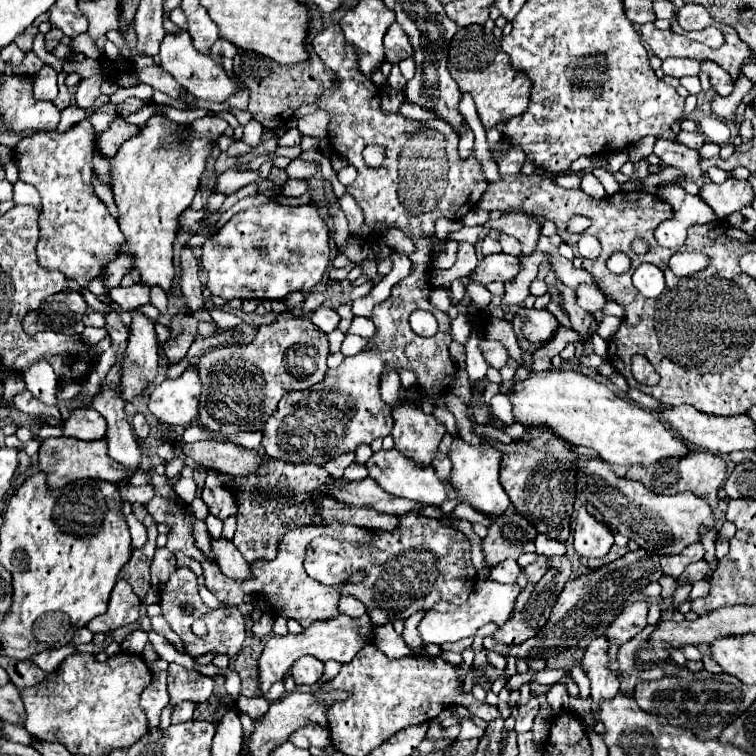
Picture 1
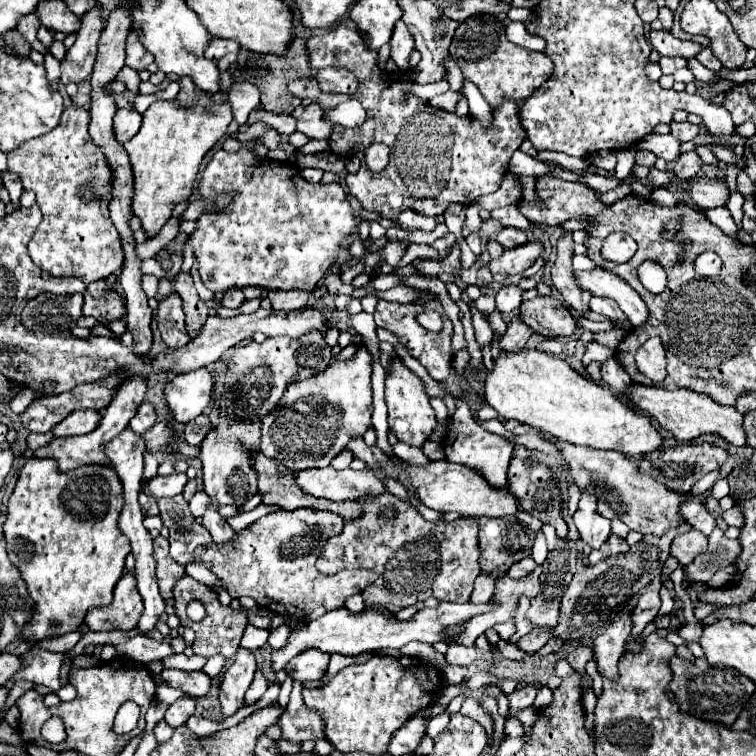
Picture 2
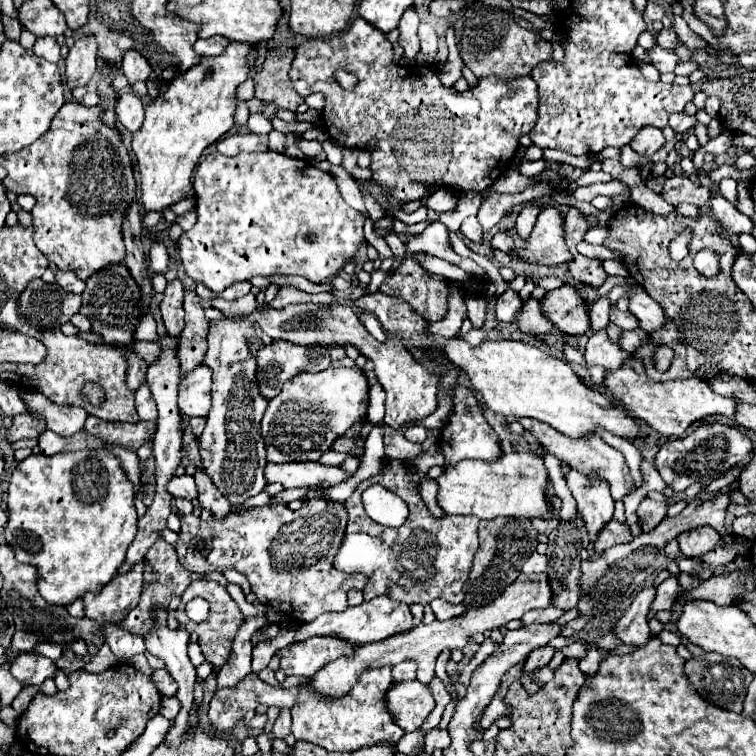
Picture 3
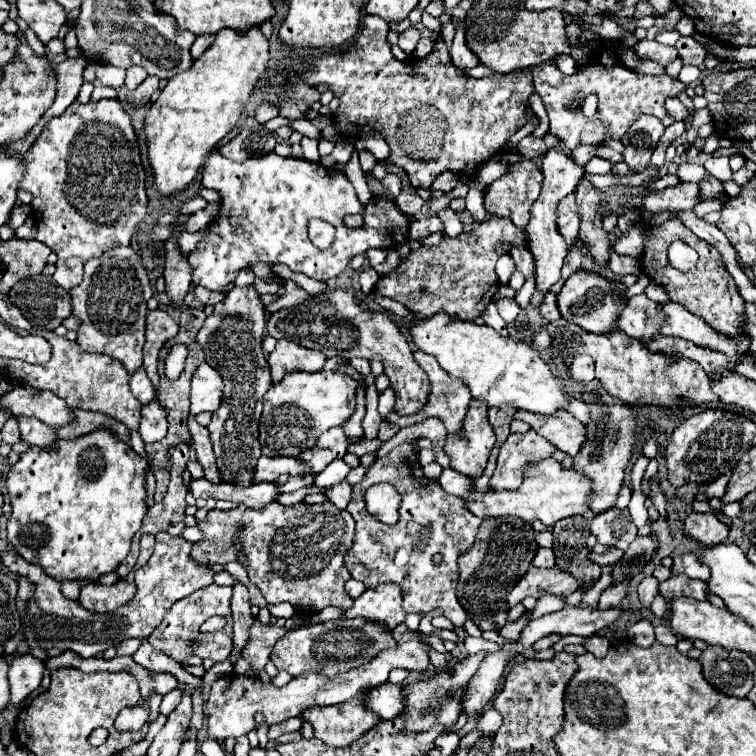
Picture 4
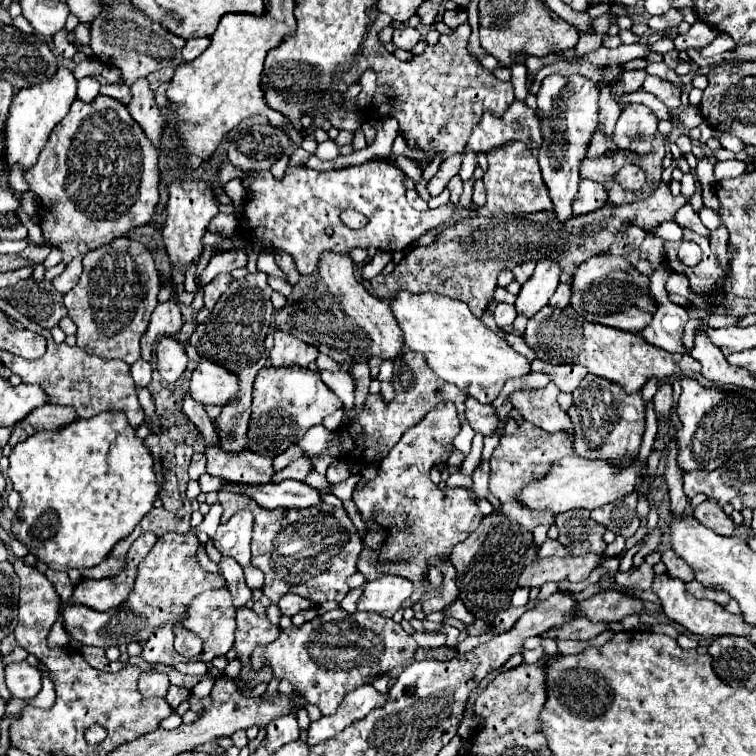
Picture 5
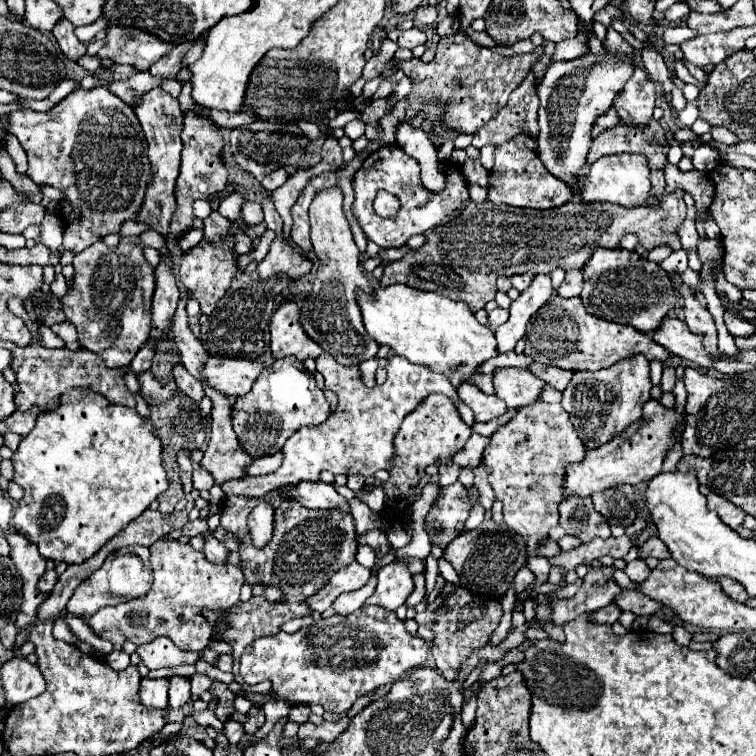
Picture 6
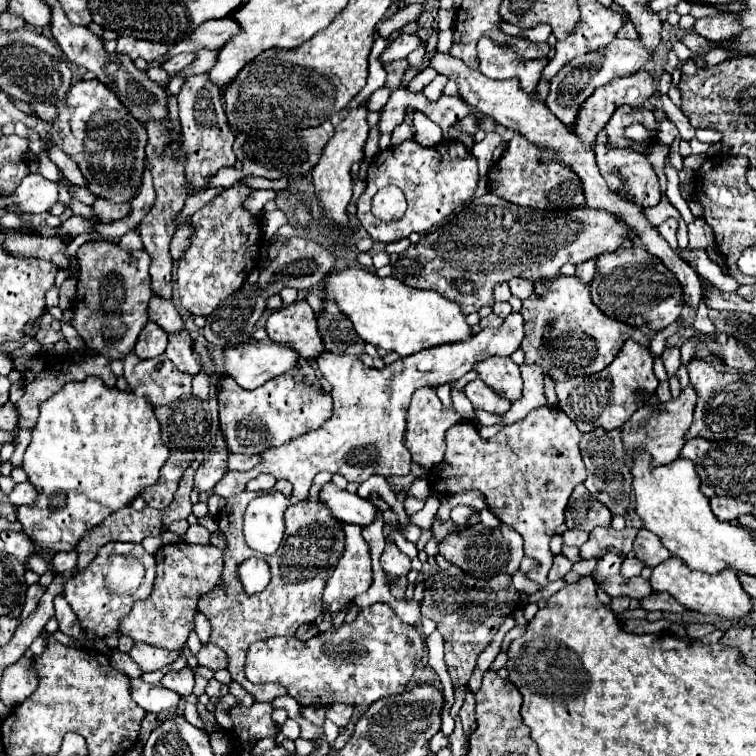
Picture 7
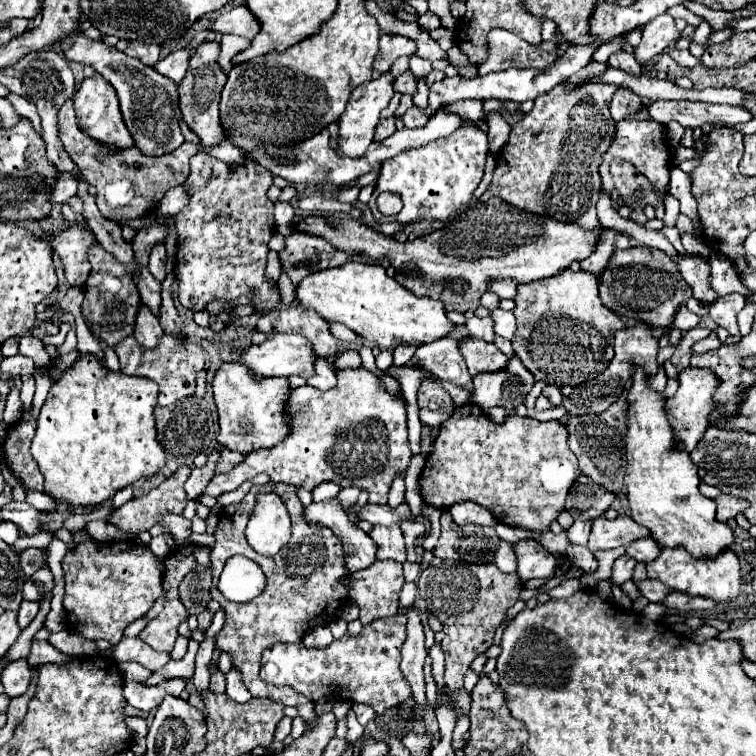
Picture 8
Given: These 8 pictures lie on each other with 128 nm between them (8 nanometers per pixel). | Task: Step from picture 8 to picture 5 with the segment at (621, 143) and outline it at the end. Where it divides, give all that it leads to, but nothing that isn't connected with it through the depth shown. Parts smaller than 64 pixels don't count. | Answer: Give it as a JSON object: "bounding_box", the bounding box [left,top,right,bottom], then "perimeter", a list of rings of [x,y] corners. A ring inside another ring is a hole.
{"bounding_box":[572,164,646,216],"perimeter":[[[632,164],[624,166],[614,178],[618,184],[622,184],[624,188],[630,188],[630,190],[640,190],[646,184],[644,170],[640,166],[632,166]],[[580,182],[580,190],[572,202],[572,216],[582,216],[602,208],[606,202],[606,190],[598,182]]]}

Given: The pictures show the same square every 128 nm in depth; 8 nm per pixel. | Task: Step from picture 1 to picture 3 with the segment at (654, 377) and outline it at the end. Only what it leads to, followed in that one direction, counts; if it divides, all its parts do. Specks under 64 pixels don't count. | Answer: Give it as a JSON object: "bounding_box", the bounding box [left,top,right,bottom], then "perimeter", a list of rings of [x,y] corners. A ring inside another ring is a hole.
{"bounding_box":[654,344,674,372],"perimeter":[[[658,344],[656,350],[654,350],[654,368],[658,372],[666,372],[672,364],[672,358],[674,358],[674,352],[670,346],[666,344]]]}

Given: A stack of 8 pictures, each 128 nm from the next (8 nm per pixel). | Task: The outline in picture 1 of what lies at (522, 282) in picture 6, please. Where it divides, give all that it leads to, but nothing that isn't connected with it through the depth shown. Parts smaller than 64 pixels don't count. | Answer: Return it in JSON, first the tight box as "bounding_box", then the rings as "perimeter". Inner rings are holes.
{"bounding_box":[500,234,522,256],"perimeter":[[[500,234],[500,244],[502,244],[502,252],[510,254],[510,256],[522,256],[522,242],[514,236],[506,236]]]}

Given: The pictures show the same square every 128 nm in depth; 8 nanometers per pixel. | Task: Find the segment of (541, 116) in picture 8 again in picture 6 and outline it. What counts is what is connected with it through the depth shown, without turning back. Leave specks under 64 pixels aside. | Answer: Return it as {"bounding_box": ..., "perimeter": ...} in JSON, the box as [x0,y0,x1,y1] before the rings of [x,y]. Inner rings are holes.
{"bounding_box":[486,66,656,210],"perimeter":[[[636,66],[632,78],[626,82],[626,88],[616,96],[614,106],[621,121],[642,128],[652,120],[654,100],[656,84],[648,82],[648,74],[644,74],[644,70]],[[513,139],[500,144],[494,152],[494,168],[490,174],[486,200],[492,204],[508,204],[516,208],[538,208],[538,210],[556,208],[560,204],[570,202],[572,190],[568,190],[568,186],[564,186],[558,178],[552,178],[552,174],[544,172],[544,166],[540,161],[536,152]]]}

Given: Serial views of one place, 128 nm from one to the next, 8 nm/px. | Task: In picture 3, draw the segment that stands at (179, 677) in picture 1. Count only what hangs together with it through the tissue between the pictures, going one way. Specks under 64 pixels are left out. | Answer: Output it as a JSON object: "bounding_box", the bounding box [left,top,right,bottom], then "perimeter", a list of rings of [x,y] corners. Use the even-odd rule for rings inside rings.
{"bounding_box":[152,670,178,696],"perimeter":[[[156,670],[154,674],[152,674],[152,680],[156,682],[156,688],[160,690],[160,694],[162,696],[174,696],[176,694],[176,690],[178,690],[178,686],[176,686],[176,680],[168,674],[168,670]]]}

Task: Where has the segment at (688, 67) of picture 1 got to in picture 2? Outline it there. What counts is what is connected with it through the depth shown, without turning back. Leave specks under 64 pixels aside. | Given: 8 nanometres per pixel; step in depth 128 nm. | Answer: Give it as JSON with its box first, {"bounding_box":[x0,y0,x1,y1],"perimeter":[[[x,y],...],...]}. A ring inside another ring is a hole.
{"bounding_box":[658,58,688,74],"perimeter":[[[660,58],[658,64],[664,74],[674,74],[678,68],[688,66],[688,60],[686,58]]]}

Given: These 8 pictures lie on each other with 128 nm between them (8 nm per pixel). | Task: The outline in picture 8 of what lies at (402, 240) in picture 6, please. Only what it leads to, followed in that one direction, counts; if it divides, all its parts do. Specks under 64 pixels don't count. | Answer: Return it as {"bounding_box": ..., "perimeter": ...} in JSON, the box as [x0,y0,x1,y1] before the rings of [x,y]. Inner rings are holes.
{"bounding_box":[370,126,488,226],"perimeter":[[[472,126],[458,128],[452,136],[440,138],[420,148],[408,148],[394,158],[382,162],[380,176],[370,200],[370,212],[378,222],[400,222],[400,226],[416,224],[420,220],[446,220],[460,206],[468,204],[474,190],[484,176],[484,162],[488,154],[486,132]],[[392,190],[402,196],[404,208],[396,216],[384,216],[376,208],[376,198],[380,192]]]}

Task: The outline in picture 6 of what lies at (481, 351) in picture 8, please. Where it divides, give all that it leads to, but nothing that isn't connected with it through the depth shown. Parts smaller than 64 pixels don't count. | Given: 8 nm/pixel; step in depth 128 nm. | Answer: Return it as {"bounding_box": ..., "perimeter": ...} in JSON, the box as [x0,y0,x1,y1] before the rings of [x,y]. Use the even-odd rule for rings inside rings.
{"bounding_box":[494,368,546,408],"perimeter":[[[502,368],[494,374],[494,388],[496,396],[502,398],[510,408],[522,408],[540,398],[546,382],[524,368]]]}

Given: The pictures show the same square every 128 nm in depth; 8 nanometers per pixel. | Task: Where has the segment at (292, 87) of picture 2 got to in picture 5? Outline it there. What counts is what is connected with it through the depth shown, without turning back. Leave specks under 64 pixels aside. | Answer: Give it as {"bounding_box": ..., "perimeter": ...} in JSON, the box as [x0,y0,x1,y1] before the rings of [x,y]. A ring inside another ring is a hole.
{"bounding_box":[340,14,514,162],"perimeter":[[[378,14],[354,58],[354,62],[350,64],[348,70],[344,70],[340,74],[342,82],[352,86],[360,80],[360,74],[364,74],[366,70],[374,70],[376,72],[376,90],[374,90],[374,100],[372,100],[372,110],[378,110],[382,104],[394,100],[394,106],[390,110],[390,116],[398,120],[400,132],[406,138],[406,144],[410,148],[418,148],[424,152],[424,160],[432,162],[436,156],[442,156],[442,160],[446,160],[452,154],[462,154],[468,138],[472,134],[472,128],[482,120],[484,112],[490,112],[494,116],[502,116],[508,106],[514,102],[514,86],[508,82],[500,82],[496,80],[486,68],[482,68],[476,58],[468,52],[468,39],[471,34],[471,27],[468,23],[458,26],[451,35],[442,34],[437,44],[434,46],[426,46],[426,50],[420,56],[414,56],[410,62],[400,62],[396,56],[392,56],[390,52],[386,52],[386,48],[382,46],[382,42],[378,42],[378,32],[390,24],[392,20],[386,14]],[[386,86],[392,88],[392,92],[386,92]]]}

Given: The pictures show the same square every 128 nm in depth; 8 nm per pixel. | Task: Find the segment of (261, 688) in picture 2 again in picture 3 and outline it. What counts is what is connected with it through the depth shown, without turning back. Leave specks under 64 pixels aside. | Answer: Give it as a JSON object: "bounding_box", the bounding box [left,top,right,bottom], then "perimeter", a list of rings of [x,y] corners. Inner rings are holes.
{"bounding_box":[252,624,300,673],"perimeter":[[[293,624],[288,630],[279,633],[275,638],[260,642],[256,645],[252,651],[252,672],[259,673],[265,669],[272,659],[272,656],[274,656],[278,650],[291,644],[296,630],[298,630],[298,626],[300,625]]]}

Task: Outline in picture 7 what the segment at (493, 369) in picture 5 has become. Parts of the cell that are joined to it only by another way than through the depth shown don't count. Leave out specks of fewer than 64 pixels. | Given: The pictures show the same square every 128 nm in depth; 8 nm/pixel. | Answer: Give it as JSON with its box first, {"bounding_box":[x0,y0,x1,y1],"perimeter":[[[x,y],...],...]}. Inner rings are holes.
{"bounding_box":[324,268,475,419],"perimeter":[[[346,268],[326,278],[324,298],[330,296],[368,344],[400,356],[410,356],[440,344],[462,342],[474,336],[472,326],[464,320],[456,302],[446,300],[434,290],[410,288],[392,276],[378,278],[362,268]],[[453,390],[451,391],[451,399],[453,409],[458,412],[464,419],[475,419],[472,403],[468,400],[464,393]]]}

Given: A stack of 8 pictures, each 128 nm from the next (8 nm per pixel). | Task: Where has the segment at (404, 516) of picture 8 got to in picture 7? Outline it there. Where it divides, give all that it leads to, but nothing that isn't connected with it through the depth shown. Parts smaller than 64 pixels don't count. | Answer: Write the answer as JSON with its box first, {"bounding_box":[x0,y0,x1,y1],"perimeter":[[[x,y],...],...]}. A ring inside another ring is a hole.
{"bounding_box":[318,482,380,526],"perimeter":[[[332,482],[322,486],[318,500],[324,502],[338,520],[358,526],[368,526],[370,522],[374,522],[376,514],[380,512],[368,500],[360,498],[358,494],[350,494],[348,490],[340,490]]]}

